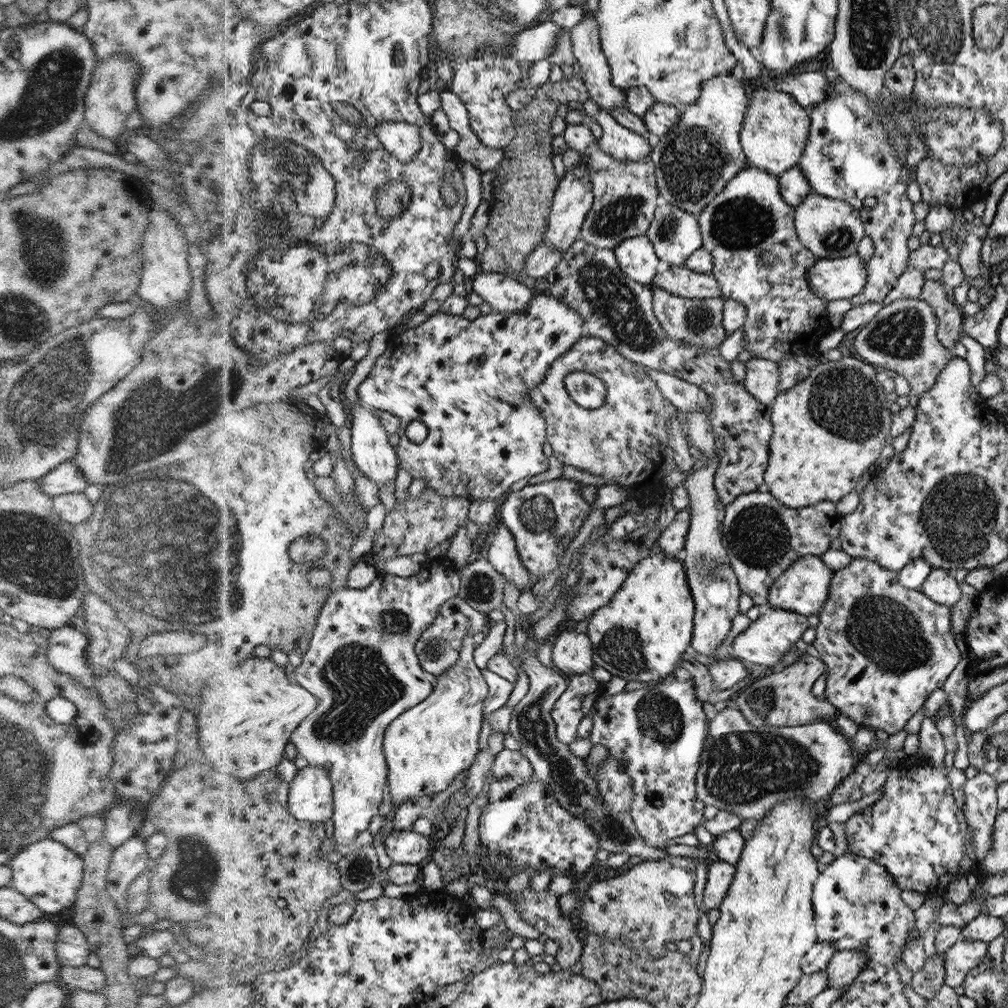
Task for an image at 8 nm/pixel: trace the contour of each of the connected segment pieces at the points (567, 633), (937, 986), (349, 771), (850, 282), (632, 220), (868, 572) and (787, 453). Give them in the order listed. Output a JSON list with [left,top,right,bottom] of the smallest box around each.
[[552,627,595,677],[911,953,945,1001],[292,559,463,858],[808,256,868,300],[579,142,661,250],[811,556,961,735],[764,357,890,508]]

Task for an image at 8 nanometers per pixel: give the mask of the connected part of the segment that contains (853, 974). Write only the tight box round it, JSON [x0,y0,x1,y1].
[825,950,868,988]

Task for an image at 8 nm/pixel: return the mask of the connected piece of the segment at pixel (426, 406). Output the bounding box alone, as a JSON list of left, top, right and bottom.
[358,287,585,502]

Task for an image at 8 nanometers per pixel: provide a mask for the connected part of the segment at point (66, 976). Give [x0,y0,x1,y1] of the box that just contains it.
[59,965,105,993]

